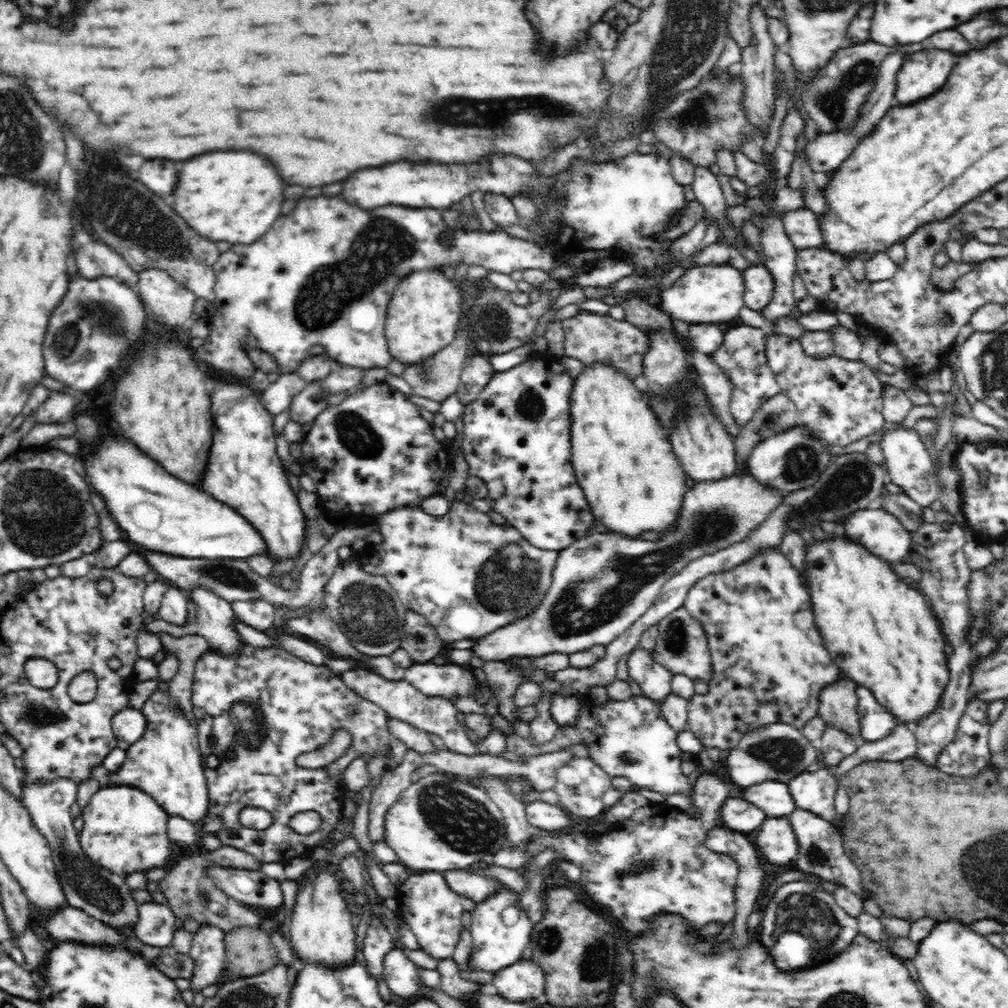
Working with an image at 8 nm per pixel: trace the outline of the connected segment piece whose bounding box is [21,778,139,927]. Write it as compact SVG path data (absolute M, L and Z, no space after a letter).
M56 778L48 784L27 784L24 781L21 784L23 806L47 840L67 904L84 910L109 927L134 926L137 923L139 903L135 901L133 890L126 884L125 878L109 872L105 867L96 866L80 846L79 832L72 825L74 820L69 812L77 800L78 785L70 778Z

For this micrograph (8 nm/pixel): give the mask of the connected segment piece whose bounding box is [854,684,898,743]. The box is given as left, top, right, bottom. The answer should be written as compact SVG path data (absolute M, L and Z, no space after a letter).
M854 685L857 696L860 737L864 742L877 742L891 734L898 724L896 717L876 701L870 689Z

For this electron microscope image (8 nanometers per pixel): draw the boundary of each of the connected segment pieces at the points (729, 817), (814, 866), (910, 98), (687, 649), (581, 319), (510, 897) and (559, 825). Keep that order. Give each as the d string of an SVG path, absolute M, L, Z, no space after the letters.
M735 796L728 798L719 813L719 823L734 831L749 832L760 828L768 819L762 808L758 809L754 804Z
M796 807L788 819L792 825L792 830L795 832L796 840L799 841L799 854L795 858L797 870L806 874L813 874L818 880L823 879L832 884L846 886L862 900L866 900L869 896L869 890L866 894L866 889L864 889L866 885L863 883L861 872L846 854L841 831L838 831L831 822L799 807Z
M925 48L906 56L896 76L897 106L912 104L935 93L954 64L954 54L938 48Z
M684 606L677 608L668 616L665 616L657 624L659 636L656 644L651 651L656 663L664 665L673 675L685 674L692 681L700 678L707 682L708 677L712 676L712 659L707 645L705 630L701 627L700 621L693 618Z
M580 310L573 318L563 320L562 327L565 333L563 347L567 356L577 358L587 365L594 361L614 362L628 376L640 376L641 357L644 356L646 348L644 330L625 321L613 320L609 315L600 316L588 310Z
M498 887L487 899L479 902L471 912L469 928L474 952L468 960L472 969L482 969L495 974L497 970L514 964L522 958L522 951L529 946L534 925L523 904L520 893L510 887Z
M532 802L525 806L528 821L532 825L547 831L563 830L576 824L570 814L566 814L563 808L546 802Z

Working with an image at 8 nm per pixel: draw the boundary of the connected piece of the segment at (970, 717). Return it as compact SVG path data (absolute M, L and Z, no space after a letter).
M982 702L971 703L967 706L959 721L955 739L952 740L938 755L937 768L952 776L970 777L978 774L982 769L991 766L988 736L990 736L990 722L987 722L987 708Z

